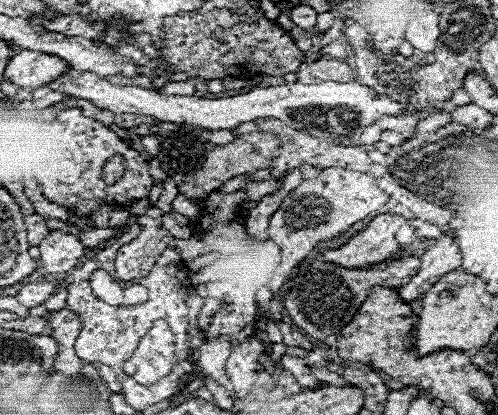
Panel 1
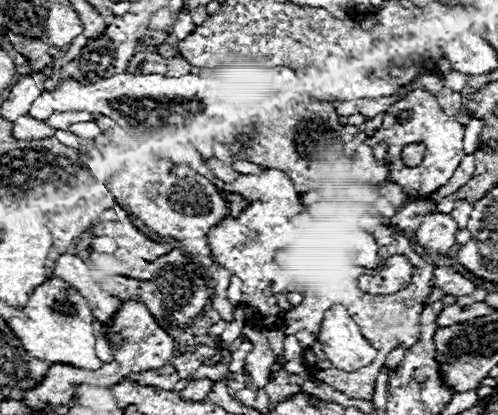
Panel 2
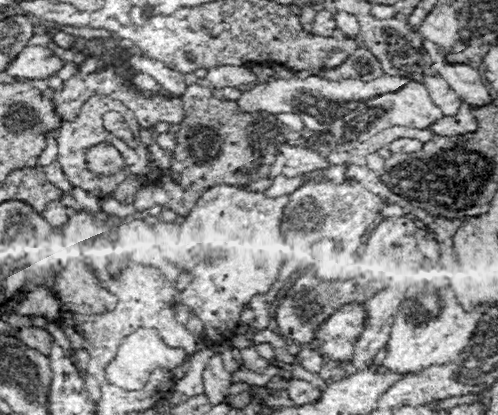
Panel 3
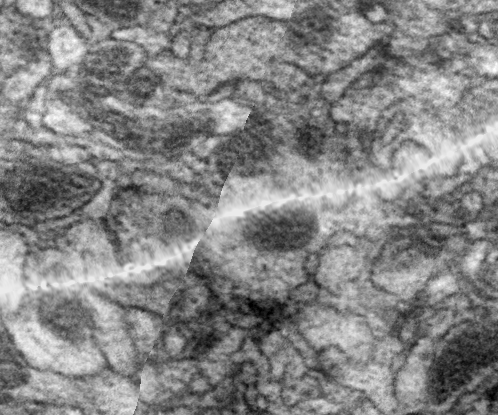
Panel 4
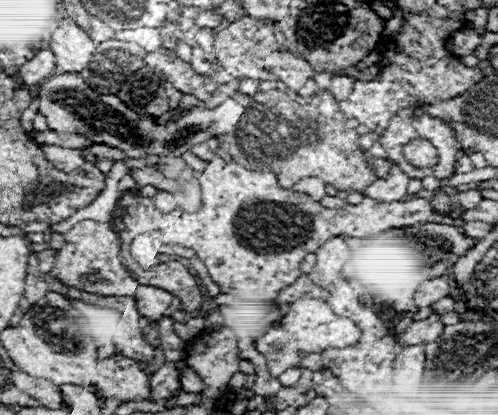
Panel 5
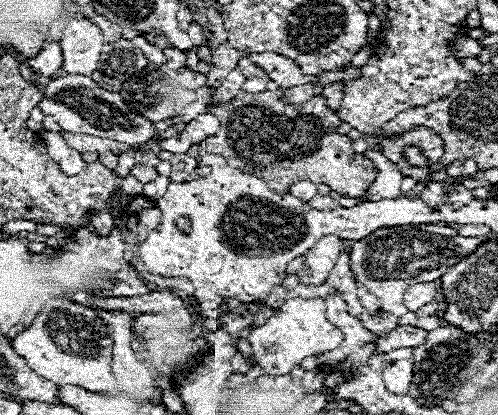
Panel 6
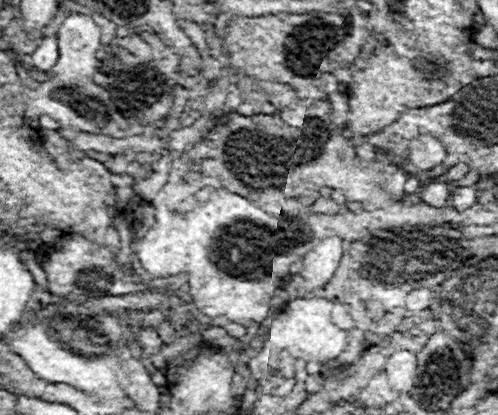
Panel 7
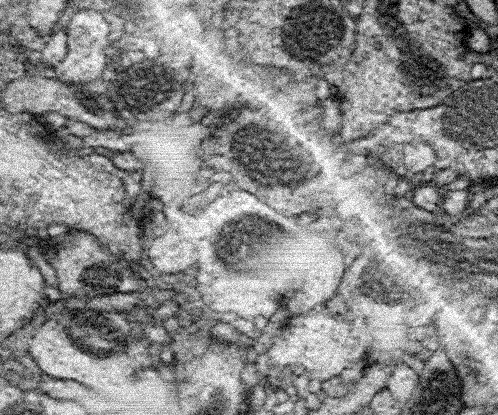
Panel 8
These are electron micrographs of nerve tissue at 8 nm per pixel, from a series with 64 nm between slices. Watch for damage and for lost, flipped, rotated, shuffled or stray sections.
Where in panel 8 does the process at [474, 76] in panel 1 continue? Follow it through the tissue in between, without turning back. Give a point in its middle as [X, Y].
[58, 48]

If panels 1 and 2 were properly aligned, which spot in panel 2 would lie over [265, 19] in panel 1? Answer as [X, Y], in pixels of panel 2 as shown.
[220, 11]

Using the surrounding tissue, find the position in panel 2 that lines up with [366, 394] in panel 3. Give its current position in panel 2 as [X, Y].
[124, 395]

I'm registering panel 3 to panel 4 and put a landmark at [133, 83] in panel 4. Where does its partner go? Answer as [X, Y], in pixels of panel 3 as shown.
[373, 62]

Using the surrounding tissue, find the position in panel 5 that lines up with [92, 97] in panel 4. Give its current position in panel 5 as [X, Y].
[95, 97]

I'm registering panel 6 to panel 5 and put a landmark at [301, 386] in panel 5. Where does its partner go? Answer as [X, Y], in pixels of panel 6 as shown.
[293, 387]

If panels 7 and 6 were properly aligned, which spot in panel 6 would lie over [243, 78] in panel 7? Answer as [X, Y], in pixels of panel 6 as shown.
[245, 55]

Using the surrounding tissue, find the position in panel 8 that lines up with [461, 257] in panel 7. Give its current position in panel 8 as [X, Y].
[452, 261]

